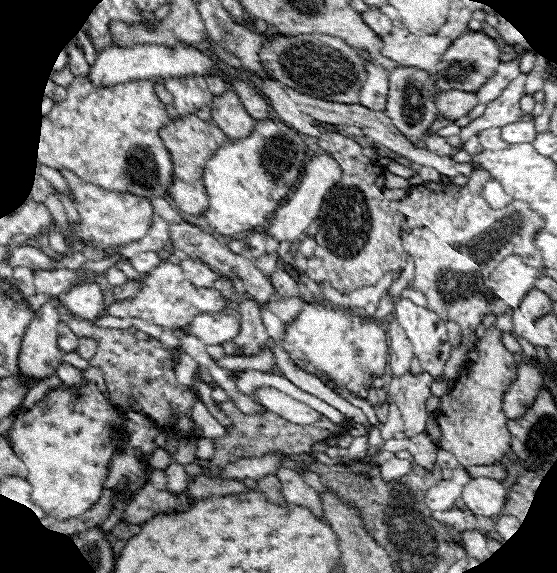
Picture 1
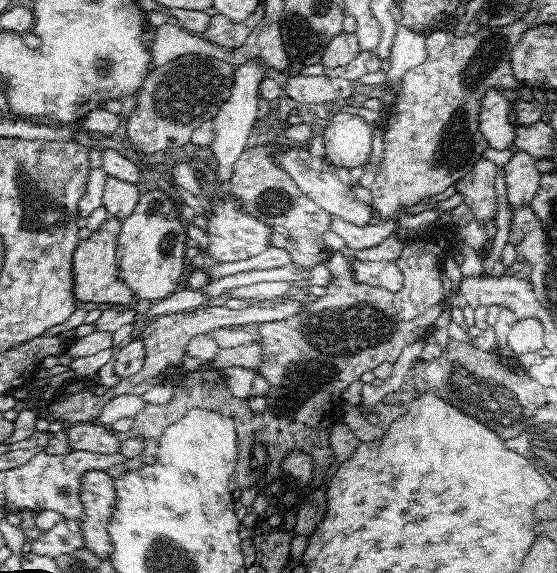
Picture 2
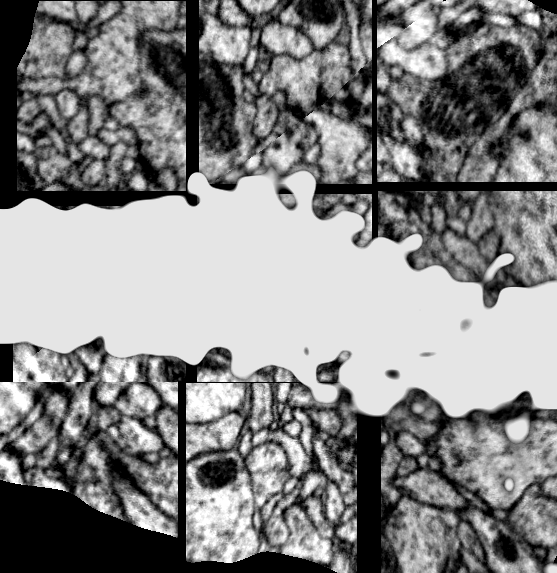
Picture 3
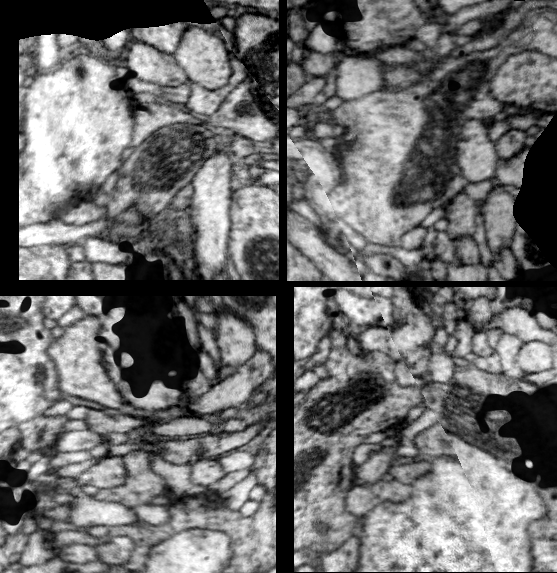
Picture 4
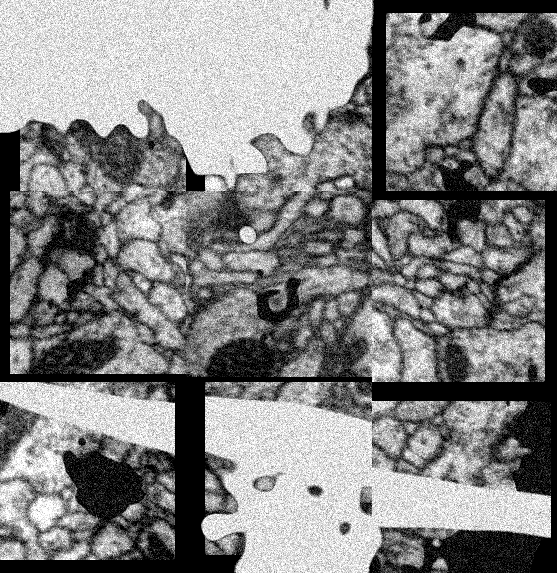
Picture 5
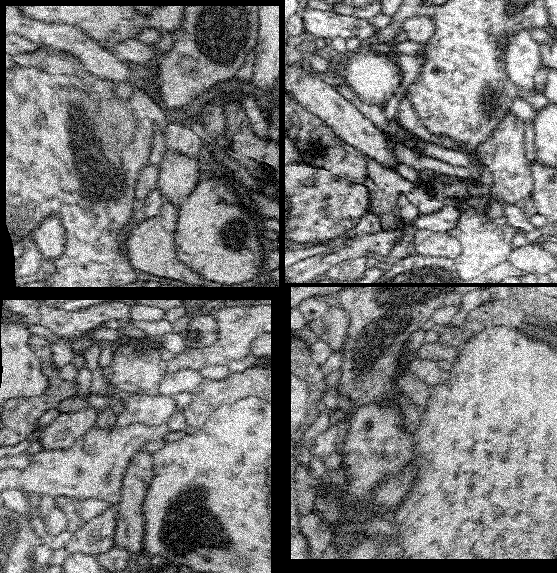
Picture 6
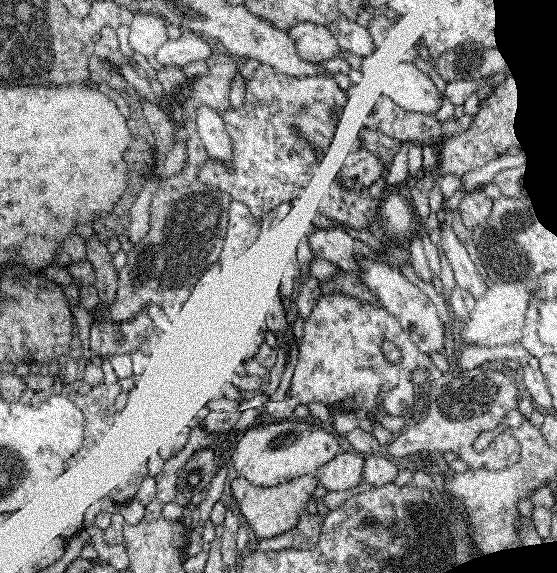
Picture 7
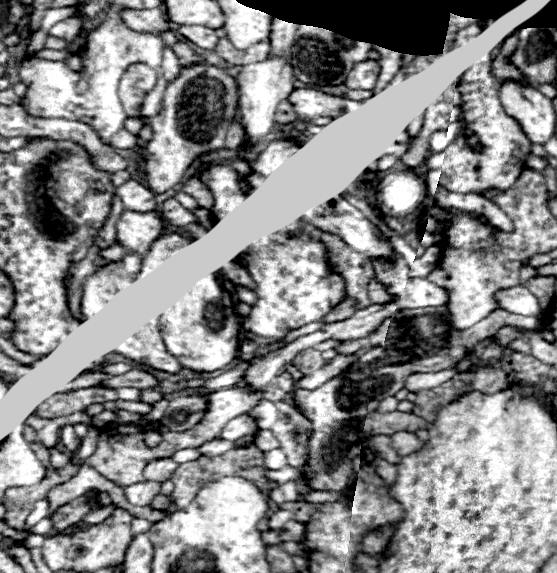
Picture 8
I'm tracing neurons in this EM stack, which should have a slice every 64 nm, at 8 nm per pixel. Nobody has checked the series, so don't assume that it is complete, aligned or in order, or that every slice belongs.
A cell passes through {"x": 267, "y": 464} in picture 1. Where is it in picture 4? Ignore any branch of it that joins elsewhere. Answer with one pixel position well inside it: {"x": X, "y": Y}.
{"x": 371, "y": 473}

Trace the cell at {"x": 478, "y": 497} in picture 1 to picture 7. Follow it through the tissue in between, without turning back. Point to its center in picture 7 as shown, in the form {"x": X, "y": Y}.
{"x": 147, "y": 31}

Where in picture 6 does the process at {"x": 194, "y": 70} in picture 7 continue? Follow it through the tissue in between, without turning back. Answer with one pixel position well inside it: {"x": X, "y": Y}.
{"x": 514, "y": 214}

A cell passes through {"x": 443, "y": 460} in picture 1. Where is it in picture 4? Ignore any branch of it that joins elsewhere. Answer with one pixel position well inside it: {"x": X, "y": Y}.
{"x": 482, "y": 348}

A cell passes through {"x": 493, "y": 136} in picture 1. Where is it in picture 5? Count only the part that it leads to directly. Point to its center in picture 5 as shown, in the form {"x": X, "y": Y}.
{"x": 75, "y": 521}

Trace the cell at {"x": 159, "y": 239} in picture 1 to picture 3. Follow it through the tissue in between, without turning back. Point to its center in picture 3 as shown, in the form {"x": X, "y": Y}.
{"x": 301, "y": 463}

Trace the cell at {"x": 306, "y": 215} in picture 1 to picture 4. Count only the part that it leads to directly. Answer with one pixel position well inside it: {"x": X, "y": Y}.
{"x": 211, "y": 183}

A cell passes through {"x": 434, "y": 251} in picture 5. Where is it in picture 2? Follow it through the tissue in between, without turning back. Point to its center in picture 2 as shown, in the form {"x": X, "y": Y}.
{"x": 130, "y": 360}

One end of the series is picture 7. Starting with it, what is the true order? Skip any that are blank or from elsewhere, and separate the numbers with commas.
7, 8, 6, 2, 4, 5, 3, 1

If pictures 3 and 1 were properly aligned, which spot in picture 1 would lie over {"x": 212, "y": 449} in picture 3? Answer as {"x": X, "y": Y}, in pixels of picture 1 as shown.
{"x": 168, "y": 173}

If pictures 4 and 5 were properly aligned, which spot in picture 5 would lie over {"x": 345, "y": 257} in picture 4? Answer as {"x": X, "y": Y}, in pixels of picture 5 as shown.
{"x": 163, "y": 350}

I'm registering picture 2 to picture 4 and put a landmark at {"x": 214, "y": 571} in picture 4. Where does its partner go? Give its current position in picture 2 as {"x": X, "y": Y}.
{"x": 218, "y": 473}

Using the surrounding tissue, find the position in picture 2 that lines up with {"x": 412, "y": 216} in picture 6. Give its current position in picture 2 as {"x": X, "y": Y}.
{"x": 341, "y": 247}

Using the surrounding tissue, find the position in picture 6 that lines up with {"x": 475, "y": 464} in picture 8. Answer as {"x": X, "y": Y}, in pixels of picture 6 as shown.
{"x": 495, "y": 390}

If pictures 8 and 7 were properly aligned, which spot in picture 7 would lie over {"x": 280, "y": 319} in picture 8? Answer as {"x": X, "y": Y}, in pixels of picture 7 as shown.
{"x": 314, "y": 375}

